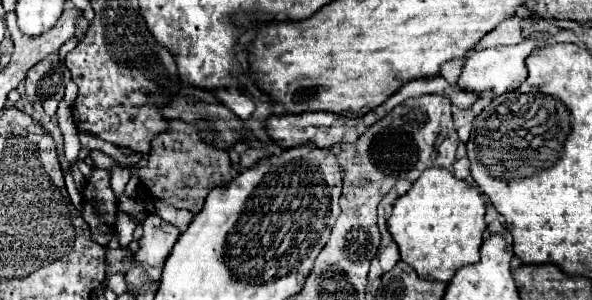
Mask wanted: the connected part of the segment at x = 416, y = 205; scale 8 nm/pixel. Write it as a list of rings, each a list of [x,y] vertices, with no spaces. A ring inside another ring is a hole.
[[[432,166],[400,196],[388,218],[388,230],[398,244],[400,258],[416,270],[422,280],[450,282],[454,272],[480,260],[484,222],[484,200],[476,186],[454,178],[452,172]]]

